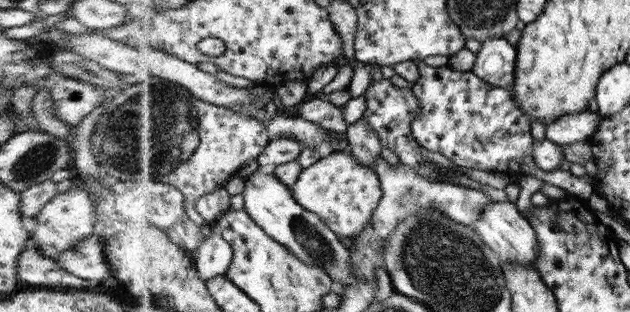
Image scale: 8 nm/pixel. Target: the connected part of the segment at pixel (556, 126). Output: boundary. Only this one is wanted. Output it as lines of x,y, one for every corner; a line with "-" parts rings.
576,111
575,114
564,114
547,124
545,139
554,144
565,145
578,141
588,141
597,130
601,116
596,111

